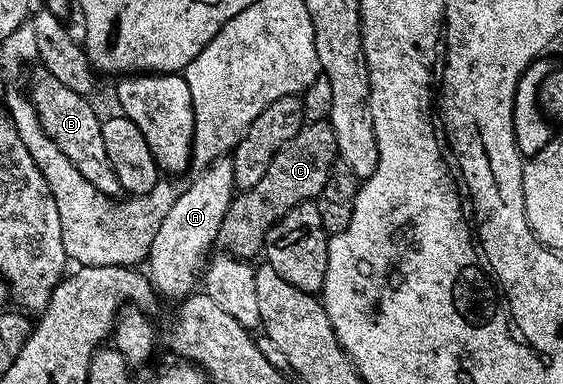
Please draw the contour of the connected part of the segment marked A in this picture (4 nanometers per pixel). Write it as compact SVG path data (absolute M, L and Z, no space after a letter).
M229 156L216 158L197 174L198 178L187 189L179 192L176 203L168 211L156 239L152 239L148 258L148 276L159 298L167 297L173 303L195 292L197 283L204 273L208 254L218 240L218 232L224 223L224 215L230 210L236 196L234 183L234 162Z

